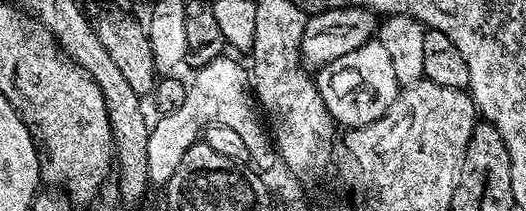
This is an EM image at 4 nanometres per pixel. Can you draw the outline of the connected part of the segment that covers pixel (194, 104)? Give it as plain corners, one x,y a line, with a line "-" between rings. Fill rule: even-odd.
224,55
207,65
198,66
194,73
195,78
190,78
184,105
177,111
162,114
158,118
160,121
150,126
147,135
147,180
152,186
166,186
173,171
177,171
177,163
181,163
181,155
185,155
185,151
200,140
206,126
220,125
237,131
245,141
251,156
250,164
256,165
256,170
269,167
277,157
272,134
255,99
248,70
246,73
230,55

